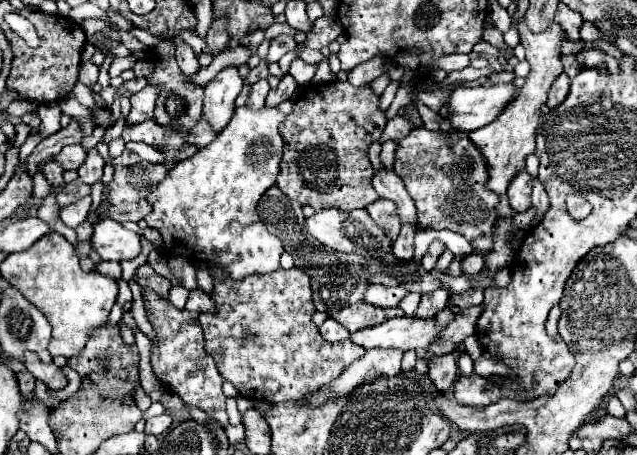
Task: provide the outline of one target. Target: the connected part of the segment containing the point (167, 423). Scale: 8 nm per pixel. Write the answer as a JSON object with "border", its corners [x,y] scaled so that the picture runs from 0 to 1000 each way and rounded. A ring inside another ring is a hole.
{"border":[[[250,912],[250,916],[240,916],[240,921],[231,921],[228,925],[228,952],[237,952],[237,956],[256,956],[259,947],[268,943],[272,921],[265,912]]]}

